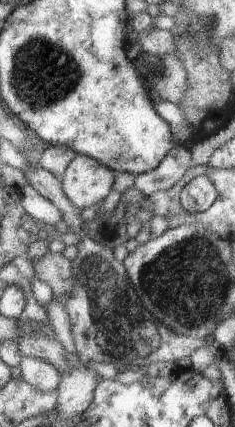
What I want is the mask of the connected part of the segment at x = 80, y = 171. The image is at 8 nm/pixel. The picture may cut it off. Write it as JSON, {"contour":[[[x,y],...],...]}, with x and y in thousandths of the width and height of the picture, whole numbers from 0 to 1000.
{"contour":[[[328,363],[260,412],[285,464],[353,492],[434,473],[477,447],[494,403],[396,370]]]}

